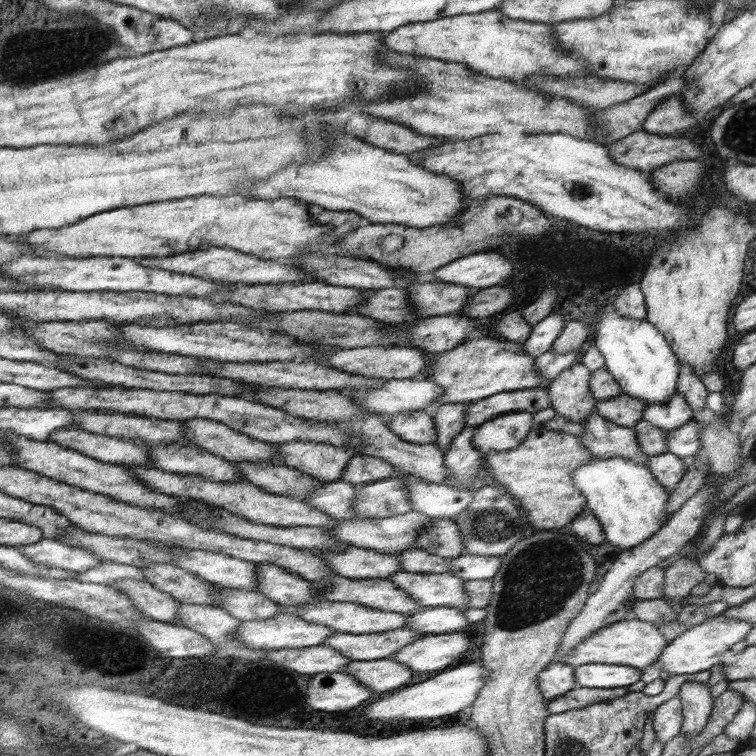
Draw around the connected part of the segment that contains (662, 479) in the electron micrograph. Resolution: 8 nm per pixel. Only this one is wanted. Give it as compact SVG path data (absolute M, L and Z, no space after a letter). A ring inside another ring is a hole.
M670 452L659 456L650 456L648 465L646 465L649 472L654 474L656 480L671 491L682 480L687 466L687 461L680 459Z

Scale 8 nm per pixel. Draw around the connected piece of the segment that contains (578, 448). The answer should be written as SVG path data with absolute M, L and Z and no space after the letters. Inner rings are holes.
M544 426L535 427L524 442L520 444L520 447L503 452L491 451L485 454L484 458L486 464L488 464L486 470L493 477L494 483L502 486L514 499L518 500L518 504L521 504L528 513L527 520L534 528L552 530L552 528L562 528L562 526L568 527L587 507L588 501L581 489L574 484L573 475L578 468L591 464L595 457L585 448L581 438L572 433L546 430Z

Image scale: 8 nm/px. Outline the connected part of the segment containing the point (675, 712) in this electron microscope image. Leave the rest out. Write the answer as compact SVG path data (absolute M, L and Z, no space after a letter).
M679 695L673 699L666 701L658 707L653 716L653 728L655 730L656 739L663 746L670 741L670 739L680 734L682 729L683 712Z

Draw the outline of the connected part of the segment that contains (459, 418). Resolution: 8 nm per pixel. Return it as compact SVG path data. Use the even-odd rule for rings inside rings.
M468 402L442 403L431 413L436 424L435 446L446 452L452 439L466 427L465 415Z

